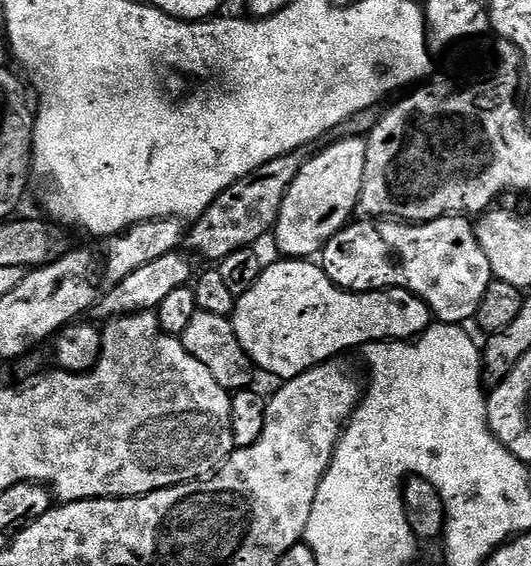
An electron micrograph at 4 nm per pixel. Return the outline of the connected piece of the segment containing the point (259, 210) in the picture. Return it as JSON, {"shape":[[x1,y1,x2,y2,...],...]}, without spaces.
{"shape":[[306,149,282,154,261,164,261,168,249,176,237,179,225,192,221,192,221,196,213,200,213,204,202,216,194,219,192,226,195,227,192,230,190,227,185,234,186,249,196,250,201,257,211,261,208,263,218,264,233,252,254,247,258,238,263,238,266,234,268,237,274,231,285,192,289,192,289,184,293,184,297,172,301,172,308,157]]}

